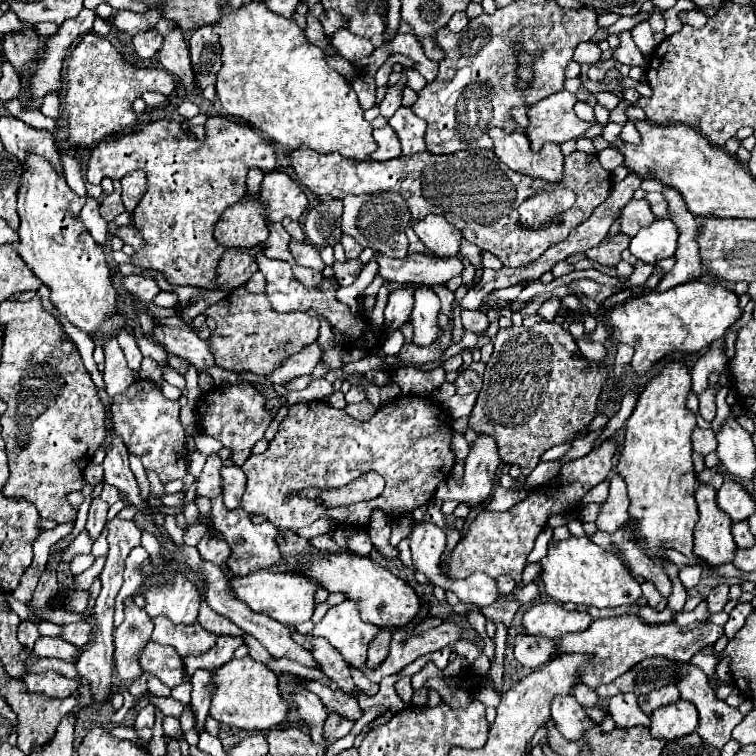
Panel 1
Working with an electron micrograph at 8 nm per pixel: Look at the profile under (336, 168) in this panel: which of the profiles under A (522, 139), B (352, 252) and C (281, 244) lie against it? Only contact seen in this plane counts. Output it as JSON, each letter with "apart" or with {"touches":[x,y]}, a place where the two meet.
{"A":{"touches":[514,170]},"B":"apart","C":"apart"}

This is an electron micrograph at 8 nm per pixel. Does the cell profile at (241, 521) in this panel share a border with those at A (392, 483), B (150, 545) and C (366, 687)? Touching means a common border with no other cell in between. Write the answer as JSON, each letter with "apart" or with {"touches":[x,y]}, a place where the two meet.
{"A":{"touches":[245,510]},"B":"apart","C":"apart"}

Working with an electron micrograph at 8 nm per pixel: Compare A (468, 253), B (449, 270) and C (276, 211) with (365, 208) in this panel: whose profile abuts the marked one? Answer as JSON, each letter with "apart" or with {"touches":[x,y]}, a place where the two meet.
{"A":"apart","B":{"touches":[394,257]},"C":"apart"}

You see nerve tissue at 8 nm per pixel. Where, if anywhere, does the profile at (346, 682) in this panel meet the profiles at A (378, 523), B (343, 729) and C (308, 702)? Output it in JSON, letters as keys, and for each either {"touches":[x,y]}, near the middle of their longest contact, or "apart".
{"A":"apart","B":"apart","C":"apart"}

